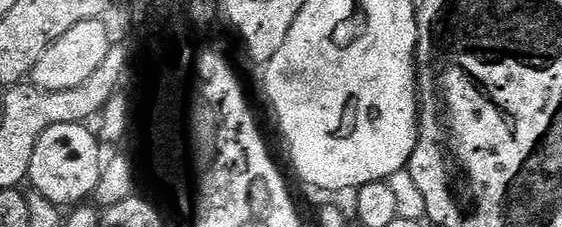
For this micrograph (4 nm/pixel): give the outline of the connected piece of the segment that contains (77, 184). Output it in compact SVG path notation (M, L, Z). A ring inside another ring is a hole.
M88 123L50 125L38 137L38 145L34 145L27 182L32 183L35 194L46 197L46 201L61 209L72 209L91 200L98 189L106 159L100 156L102 143L97 132L90 128Z

